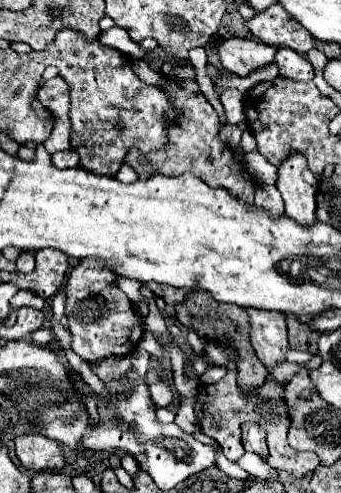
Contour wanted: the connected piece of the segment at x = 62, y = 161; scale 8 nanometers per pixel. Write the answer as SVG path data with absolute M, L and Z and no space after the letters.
M57 151L51 155L57 169L73 169L79 165L79 155L75 151Z

